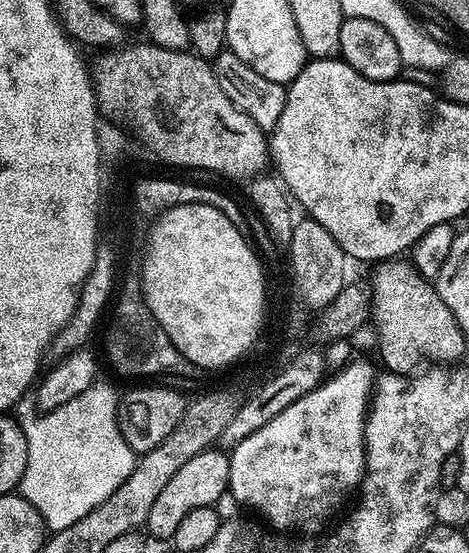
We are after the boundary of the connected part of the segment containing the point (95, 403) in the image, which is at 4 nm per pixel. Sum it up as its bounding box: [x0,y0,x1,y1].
[18,382,137,533]

